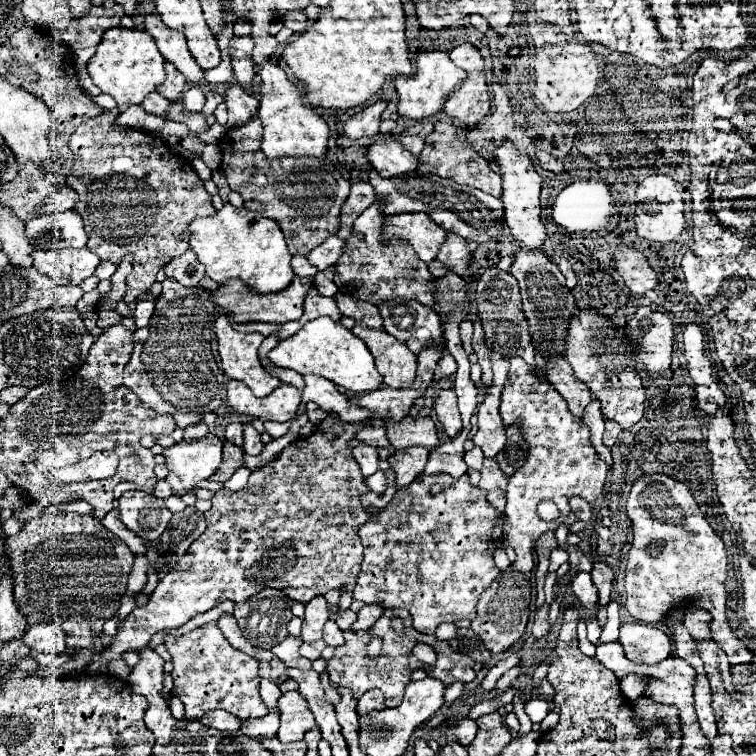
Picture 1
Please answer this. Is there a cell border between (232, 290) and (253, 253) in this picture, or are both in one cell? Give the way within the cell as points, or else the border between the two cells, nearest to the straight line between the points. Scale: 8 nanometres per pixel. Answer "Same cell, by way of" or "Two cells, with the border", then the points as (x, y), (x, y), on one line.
Two cells, with the border (219, 284), (225, 284), (228, 280), (237, 278), (244, 283), (245, 287), (248, 287), (250, 290), (255, 290), (257, 293), (277, 293)

